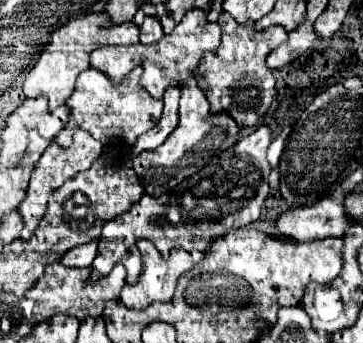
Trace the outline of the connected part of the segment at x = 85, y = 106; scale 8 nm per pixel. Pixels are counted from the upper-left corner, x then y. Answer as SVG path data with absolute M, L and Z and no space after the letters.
M91 67L91 69L83 71L77 77L73 95L65 103L71 109L69 121L67 121L65 129L53 141L57 145L69 147L73 141L75 129L85 129L87 133L91 133L93 139L97 139L107 149L131 147L139 135L147 133L149 129L153 129L157 125L157 121L161 119L161 113L163 113L163 101L153 99L141 87L141 83L139 83L141 73L143 73L143 69L135 67L119 85L111 85L111 81L107 81L107 77L101 75L97 69Z

